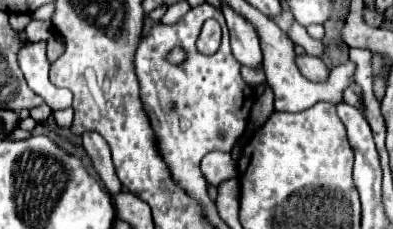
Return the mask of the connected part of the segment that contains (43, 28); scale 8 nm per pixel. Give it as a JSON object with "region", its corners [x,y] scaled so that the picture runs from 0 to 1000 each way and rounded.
{"region":[[[79,87],[64,122],[64,148],[79,183],[99,183],[99,175],[120,175],[135,148],[135,114],[130,96],[104,96],[104,87]]]}

